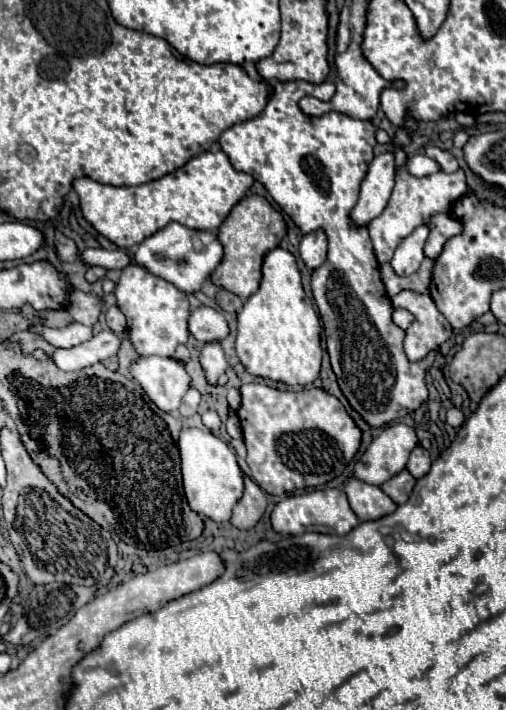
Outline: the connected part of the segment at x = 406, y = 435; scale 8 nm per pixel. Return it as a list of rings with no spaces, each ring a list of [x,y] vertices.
[[[405,423],[385,427],[355,463],[355,477],[371,485],[381,485],[405,469],[409,453],[417,443],[419,439],[413,427]]]

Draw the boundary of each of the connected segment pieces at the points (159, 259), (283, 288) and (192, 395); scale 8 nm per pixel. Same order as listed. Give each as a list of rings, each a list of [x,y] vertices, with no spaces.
[[[169,223],[167,227],[147,237],[139,245],[135,261],[143,265],[149,273],[173,283],[177,289],[185,293],[195,293],[203,287],[205,279],[223,261],[223,245],[219,243],[217,231],[201,231],[201,229],[189,229],[181,223]]]
[[[281,247],[269,251],[263,261],[263,281],[257,293],[253,293],[237,315],[237,357],[247,369],[247,373],[271,381],[281,381],[285,385],[311,385],[319,377],[321,369],[321,323],[311,303],[307,303],[301,275],[293,255]]]
[[[191,387],[191,389],[185,393],[185,397],[183,397],[183,403],[181,403],[181,407],[179,407],[179,413],[181,413],[183,417],[195,415],[195,413],[197,413],[197,407],[199,407],[199,401],[201,401],[201,393]]]

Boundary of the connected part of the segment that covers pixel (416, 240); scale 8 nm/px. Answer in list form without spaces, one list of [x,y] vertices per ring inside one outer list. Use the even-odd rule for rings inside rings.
[[[421,225],[397,247],[391,259],[391,267],[395,269],[397,275],[411,275],[419,269],[423,261],[423,247],[427,237],[429,237],[429,227]]]

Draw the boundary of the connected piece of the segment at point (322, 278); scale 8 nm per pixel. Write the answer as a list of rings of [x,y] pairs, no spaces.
[[[301,80],[276,82],[265,109],[257,117],[225,129],[219,143],[229,157],[229,163],[237,171],[245,171],[261,181],[267,187],[269,195],[301,227],[303,233],[311,233],[321,227],[325,229],[329,241],[329,259],[325,259],[325,263],[313,271],[311,291],[325,327],[327,353],[331,357],[331,367],[337,375],[341,393],[347,397],[349,405],[363,417],[363,421],[371,429],[379,429],[417,411],[427,401],[425,375],[427,369],[433,365],[439,349],[433,349],[423,361],[413,363],[407,359],[403,349],[405,331],[393,323],[393,305],[379,277],[379,263],[371,247],[371,237],[367,233],[367,227],[357,227],[351,219],[351,207],[355,207],[359,199],[359,187],[365,177],[367,165],[373,159],[373,147],[377,145],[375,125],[371,121],[361,121],[339,111],[329,111],[319,119],[311,119],[303,115],[297,105],[299,99],[305,95],[313,95],[321,101],[331,101],[331,97],[335,95],[335,85],[327,81],[321,85],[311,85]]]

